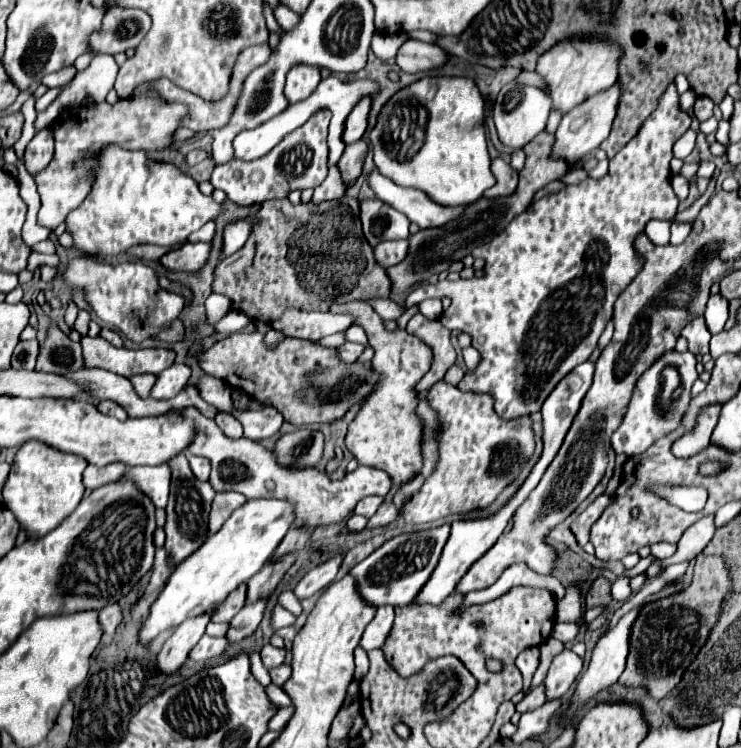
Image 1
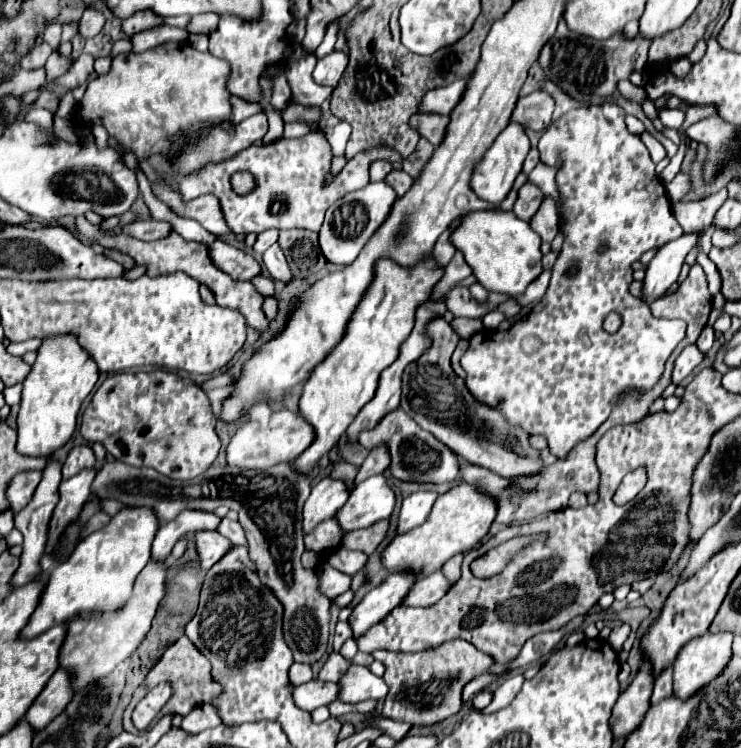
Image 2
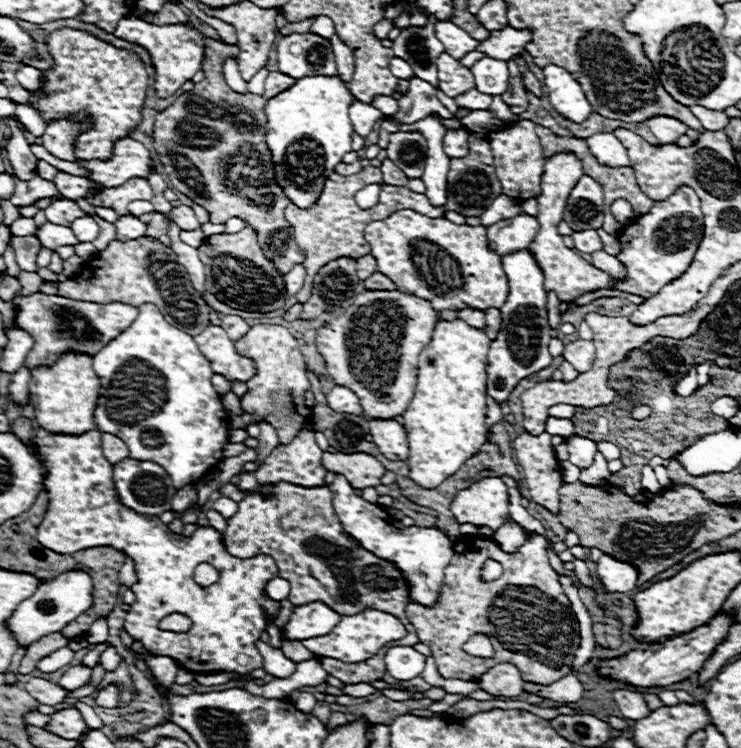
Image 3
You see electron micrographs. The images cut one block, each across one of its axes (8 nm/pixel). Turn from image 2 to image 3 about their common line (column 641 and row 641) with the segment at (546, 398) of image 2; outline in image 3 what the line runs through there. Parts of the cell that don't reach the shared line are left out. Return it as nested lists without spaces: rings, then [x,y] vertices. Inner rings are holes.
[[[44,428],[34,430],[34,442],[44,456],[44,486],[48,490],[50,506],[44,522],[38,526],[38,542],[54,552],[72,554],[82,548],[96,548],[96,546],[112,546],[116,550],[124,550],[134,562],[138,572],[138,582],[130,588],[136,594],[136,602],[130,606],[130,612],[124,618],[124,630],[134,638],[140,640],[144,650],[154,656],[168,656],[190,672],[236,672],[248,674],[256,668],[262,668],[262,656],[258,648],[254,648],[260,634],[268,628],[266,616],[274,622],[280,610],[280,602],[270,600],[264,590],[266,584],[278,576],[278,566],[272,556],[260,554],[256,558],[236,558],[228,554],[224,546],[224,538],[212,526],[200,526],[192,536],[180,536],[168,530],[166,524],[160,522],[158,516],[144,516],[134,510],[128,510],[118,498],[112,480],[112,464],[104,458],[100,446],[100,432],[84,432],[84,434],[52,434]],[[90,490],[98,490],[106,496],[106,504],[100,508],[90,508]],[[202,562],[214,566],[220,574],[218,582],[212,586],[200,586],[194,582],[194,568]],[[364,610],[354,616],[344,616],[330,634],[302,640],[302,644],[314,654],[314,658],[336,658],[336,660],[344,660],[344,662],[362,662],[362,660],[368,660],[370,656],[374,656],[388,642],[400,640],[406,634],[408,632],[406,632],[404,624],[396,616],[380,612],[380,610]],[[174,612],[182,613],[190,618],[192,627],[188,632],[164,632],[158,628],[158,622]]]

